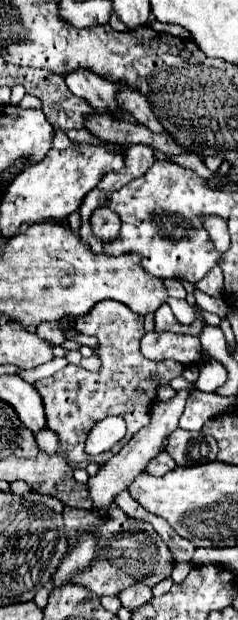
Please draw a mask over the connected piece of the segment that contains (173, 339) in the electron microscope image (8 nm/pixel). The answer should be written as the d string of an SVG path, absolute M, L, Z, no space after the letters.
M146 332L140 350L146 358L152 360L164 360L172 358L186 366L196 364L202 358L202 346L200 338L194 338L190 334L172 334L172 332Z

